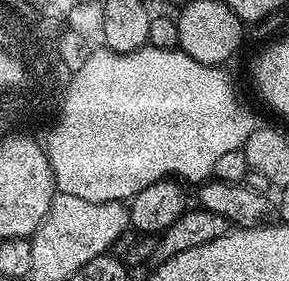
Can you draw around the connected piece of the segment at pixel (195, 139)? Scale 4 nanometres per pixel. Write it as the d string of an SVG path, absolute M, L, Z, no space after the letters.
M148 45L136 51L115 53L113 57L107 57L105 73L91 75L91 85L87 85L89 83L89 79L85 75L87 71L81 71L83 77L80 77L79 83L75 83L75 87L79 87L79 91L83 91L83 95L87 95L87 99L99 99L99 103L103 103L103 99L107 99L107 115L95 115L95 119L107 119L107 123L63 123L63 127L59 127L59 135L55 135L55 139L51 139L51 155L49 156L51 168L55 174L56 188L65 195L85 197L85 201L127 201L138 191L145 189L145 185L153 185L153 181L158 179L180 177L188 184L190 184L189 182L195 183L194 185L210 180L215 174L217 160L225 153L240 150L257 126L257 120L251 116L250 109L239 100L239 95L235 92L230 77L223 70L224 68L219 65L193 61L193 57L189 57L184 51L178 49L170 51Z

